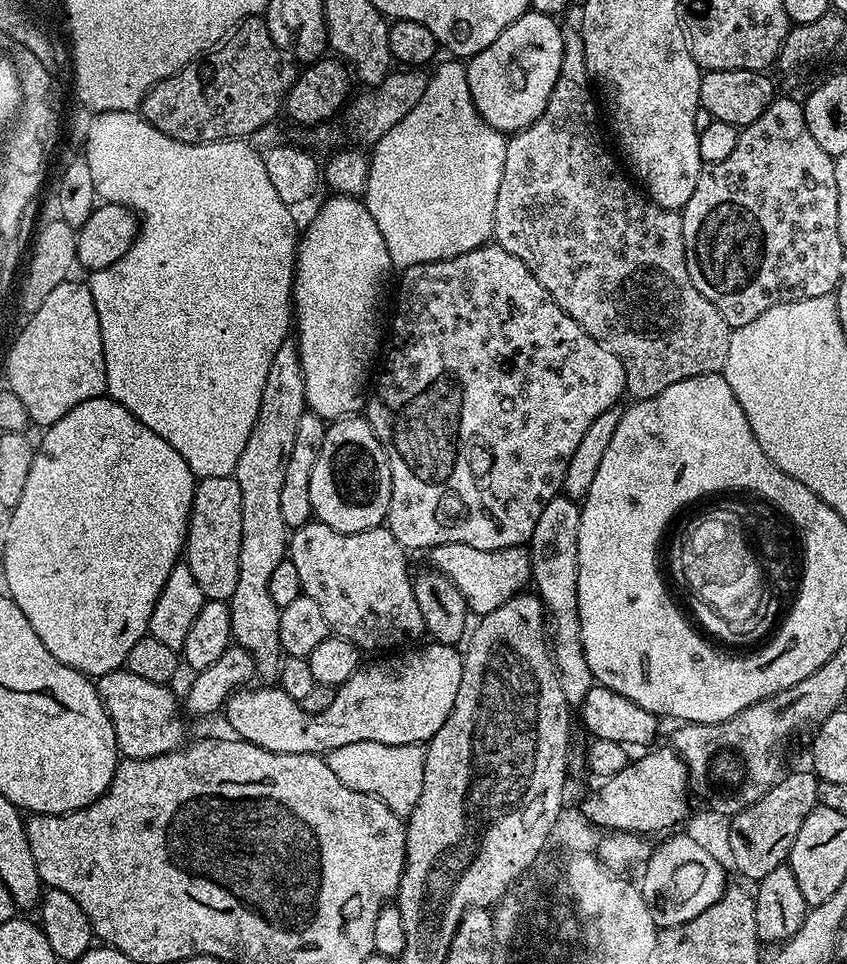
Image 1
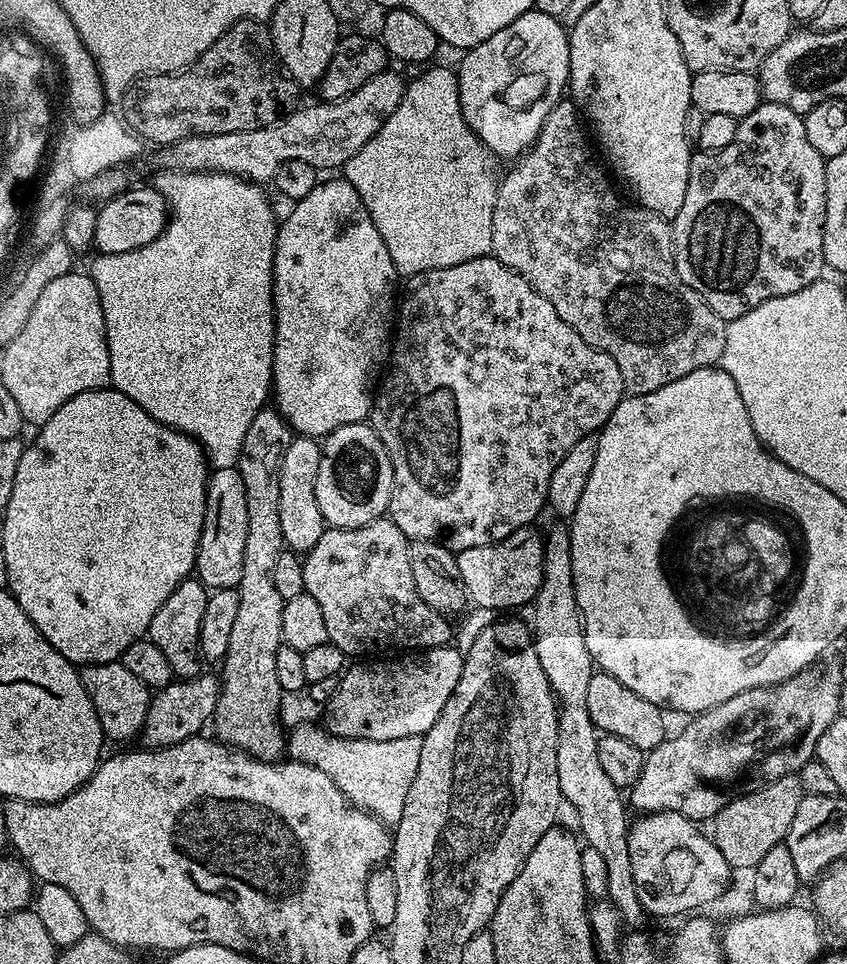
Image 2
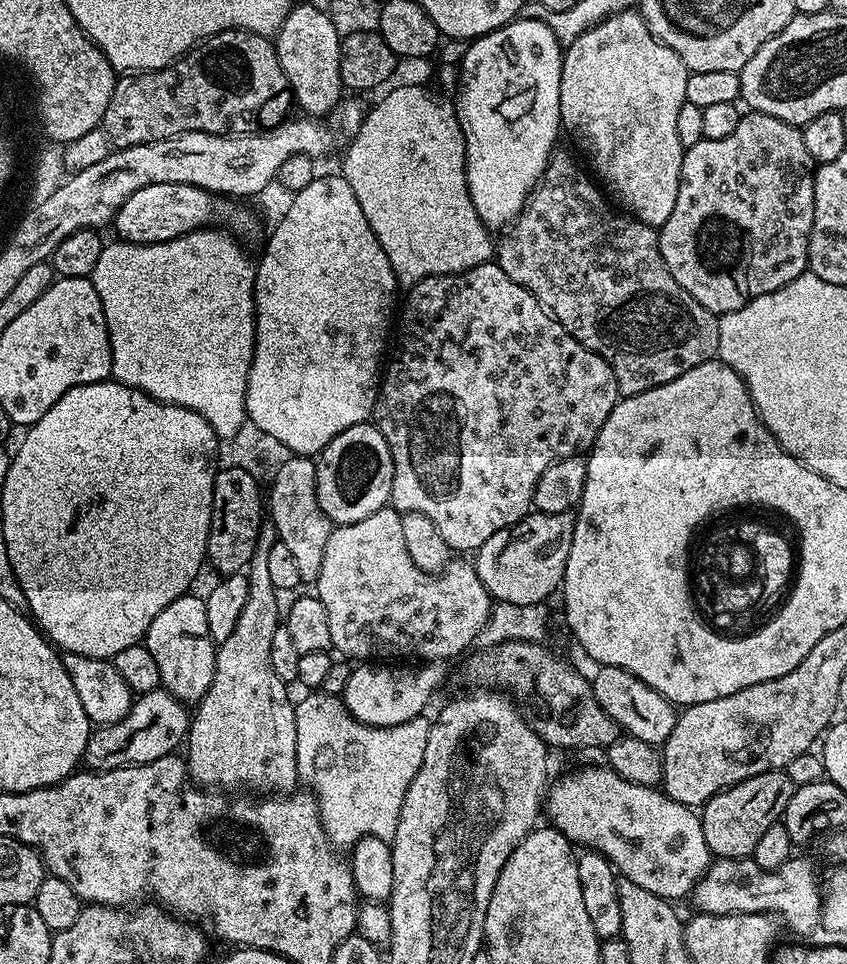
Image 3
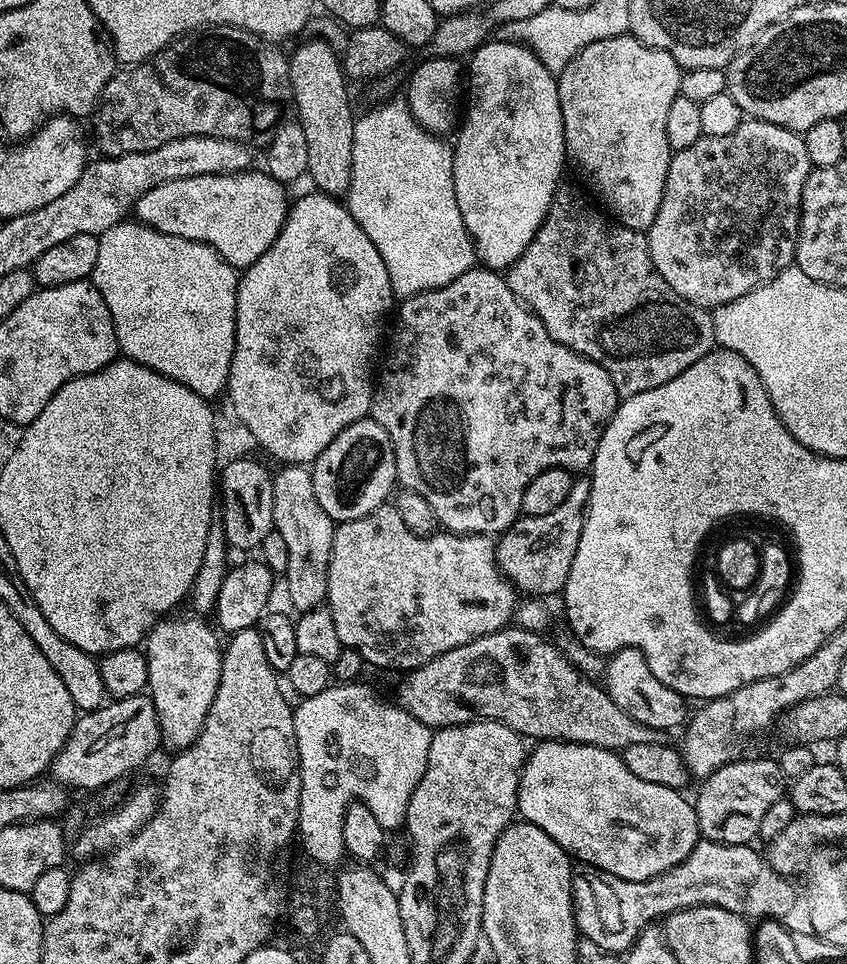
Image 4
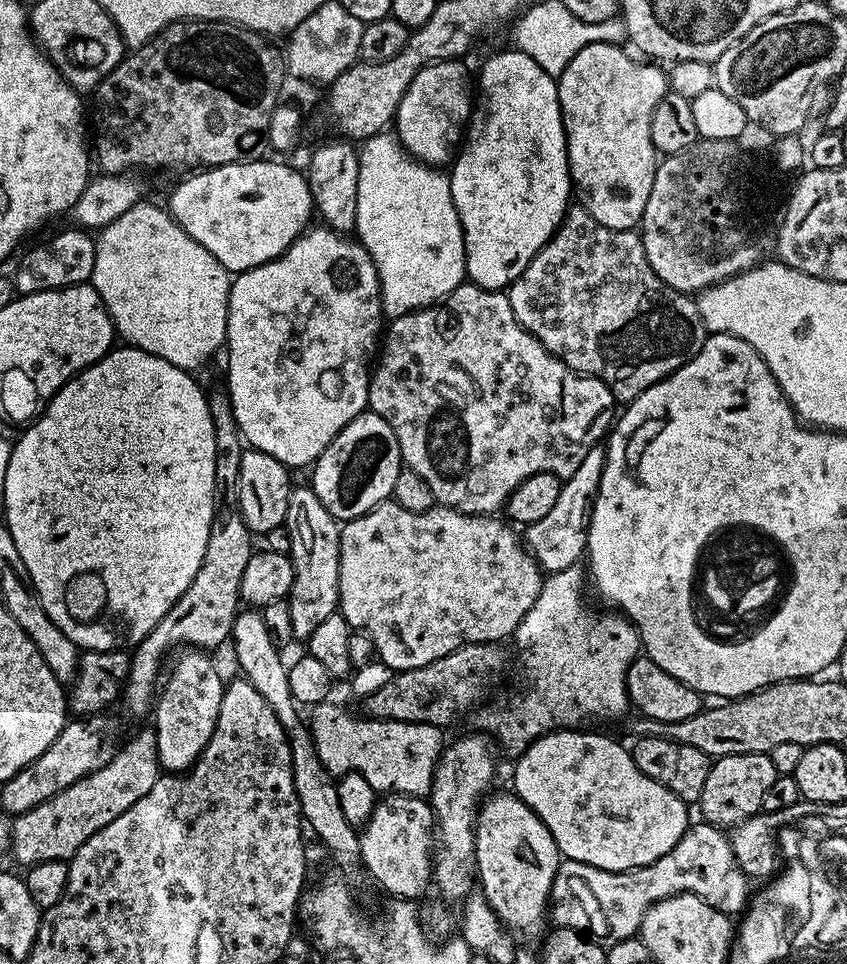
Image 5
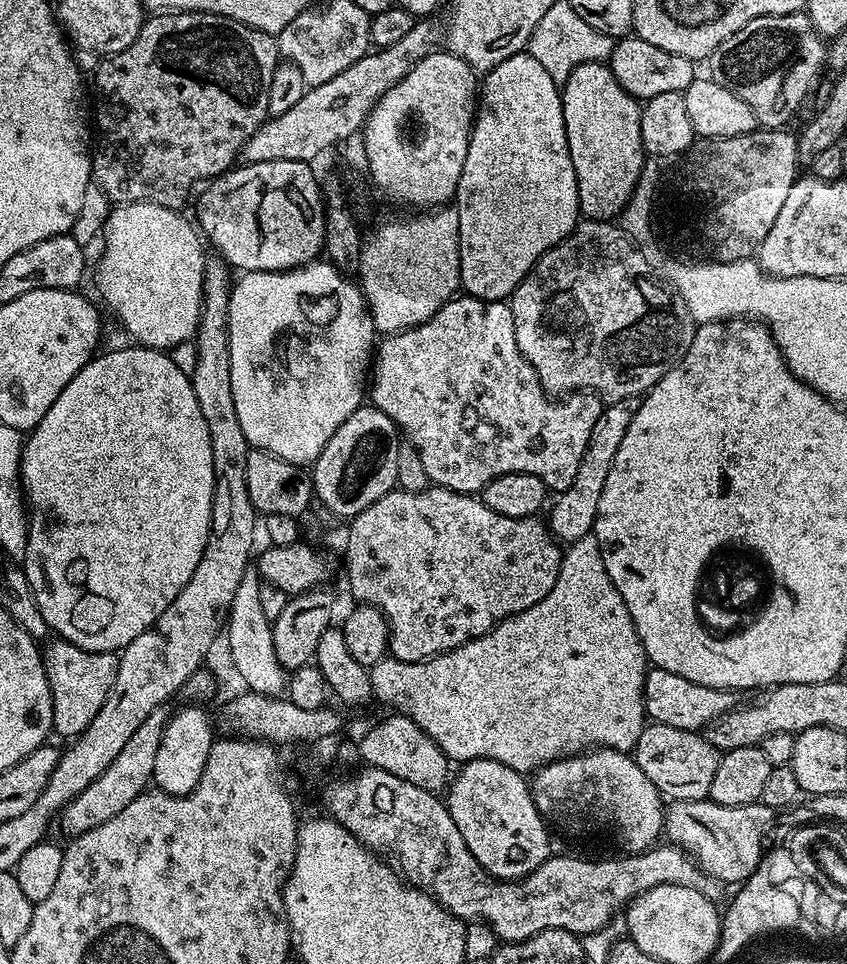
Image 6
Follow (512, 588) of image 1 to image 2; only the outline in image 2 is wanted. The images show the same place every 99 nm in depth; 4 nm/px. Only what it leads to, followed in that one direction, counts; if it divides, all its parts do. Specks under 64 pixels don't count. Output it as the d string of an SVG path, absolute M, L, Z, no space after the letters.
M532 526L519 528L493 544L456 553L458 574L462 574L464 590L473 605L497 610L531 605L542 586L544 561L544 537L534 529Z

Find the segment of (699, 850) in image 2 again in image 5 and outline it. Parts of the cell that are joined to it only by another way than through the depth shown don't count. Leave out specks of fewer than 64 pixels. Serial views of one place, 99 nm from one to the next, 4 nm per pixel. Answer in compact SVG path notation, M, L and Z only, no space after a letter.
M557 730L540 736L525 752L515 757L511 791L550 830L561 857L607 872L629 872L650 862L658 862L662 854L670 854L690 827L689 805L678 794L666 790L662 782L646 778L634 762L631 751L612 736L584 730Z

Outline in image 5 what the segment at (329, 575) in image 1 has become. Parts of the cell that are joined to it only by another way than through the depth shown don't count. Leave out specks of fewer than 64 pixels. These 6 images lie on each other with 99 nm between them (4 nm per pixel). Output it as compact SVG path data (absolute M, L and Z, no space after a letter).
M389 498L383 504L371 508L366 514L353 520L343 521L340 530L340 565L338 566L340 606L338 611L346 618L350 627L357 633L368 636L370 642L374 642L374 650L380 663L391 668L393 673L428 666L467 644L504 642L507 636L509 639L515 633L516 627L520 625L522 618L530 610L530 606L534 606L544 585L545 573L542 571L540 563L531 556L527 547L522 543L517 529L503 519L500 521L500 518L496 514L471 516L465 512L443 506L433 506L425 512L411 512L398 506L395 500Z

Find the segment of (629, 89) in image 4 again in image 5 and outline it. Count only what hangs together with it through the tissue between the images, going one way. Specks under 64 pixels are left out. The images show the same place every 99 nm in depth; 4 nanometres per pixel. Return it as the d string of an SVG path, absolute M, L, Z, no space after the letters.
M587 44L578 50L578 54L574 54L574 58L570 58L570 66L566 66L556 80L556 89L568 147L568 169L579 207L586 209L594 222L610 226L610 230L631 232L639 225L646 210L658 163L654 138L650 138L650 118L654 118L654 106L662 102L670 89L663 67L645 62L631 51L628 53L624 50L618 44Z

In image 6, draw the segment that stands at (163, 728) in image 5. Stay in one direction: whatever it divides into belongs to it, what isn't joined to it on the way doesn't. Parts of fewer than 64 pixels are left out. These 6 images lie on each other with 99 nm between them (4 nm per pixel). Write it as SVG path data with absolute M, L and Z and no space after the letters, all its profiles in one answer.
M184 706L181 712L173 711L168 717L168 724L162 730L162 742L158 742L158 754L154 757L152 784L159 791L171 796L185 796L198 786L202 770L206 770L206 758L214 743L212 724L200 706Z

